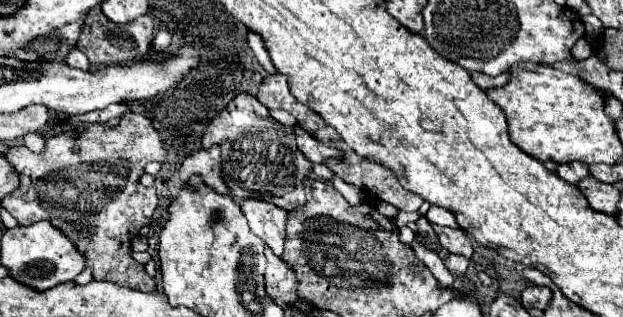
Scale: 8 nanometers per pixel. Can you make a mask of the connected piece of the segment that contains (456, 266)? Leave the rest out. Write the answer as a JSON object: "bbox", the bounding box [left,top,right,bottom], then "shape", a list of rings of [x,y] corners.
{"bbox":[445,255,469,273],"shape":[[[449,255],[445,263],[447,263],[447,269],[449,269],[449,271],[465,273],[465,271],[467,271],[467,265],[469,265],[469,259],[463,257],[463,255]]]}

